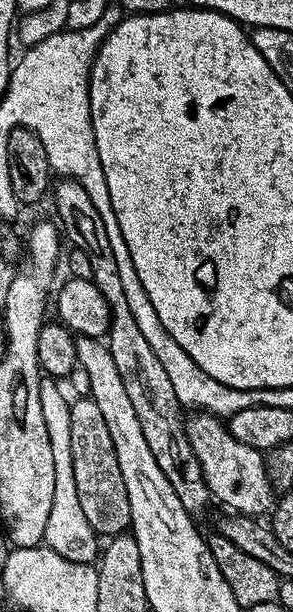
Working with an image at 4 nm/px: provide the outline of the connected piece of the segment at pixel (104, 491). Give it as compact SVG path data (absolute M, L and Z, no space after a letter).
M83 396L78 403L75 401L70 407L70 415L72 416L72 469L75 472L76 493L80 498L81 507L84 508L85 519L103 539L116 539L132 527L132 504L128 504L128 487L124 484L124 475L120 472L120 460L116 458L116 444L112 444L108 423L93 398Z

